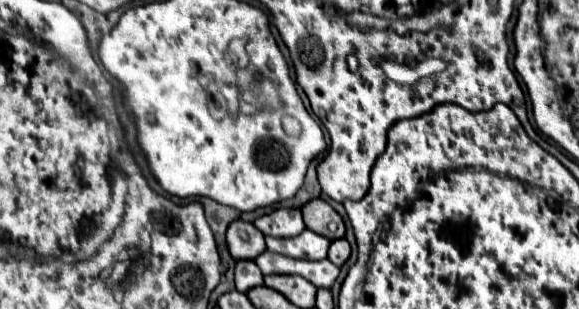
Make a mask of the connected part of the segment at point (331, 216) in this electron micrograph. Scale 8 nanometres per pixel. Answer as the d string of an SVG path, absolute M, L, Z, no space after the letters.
M311 200L307 202L303 208L303 220L305 226L329 240L337 240L345 236L345 224L341 220L341 216L325 202L325 200Z

